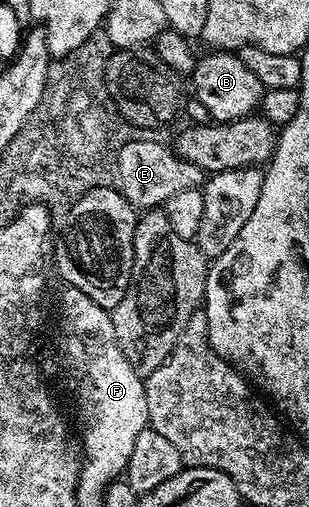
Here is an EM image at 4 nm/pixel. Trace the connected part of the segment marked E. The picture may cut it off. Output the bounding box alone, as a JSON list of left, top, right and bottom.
[114,141,206,211]

